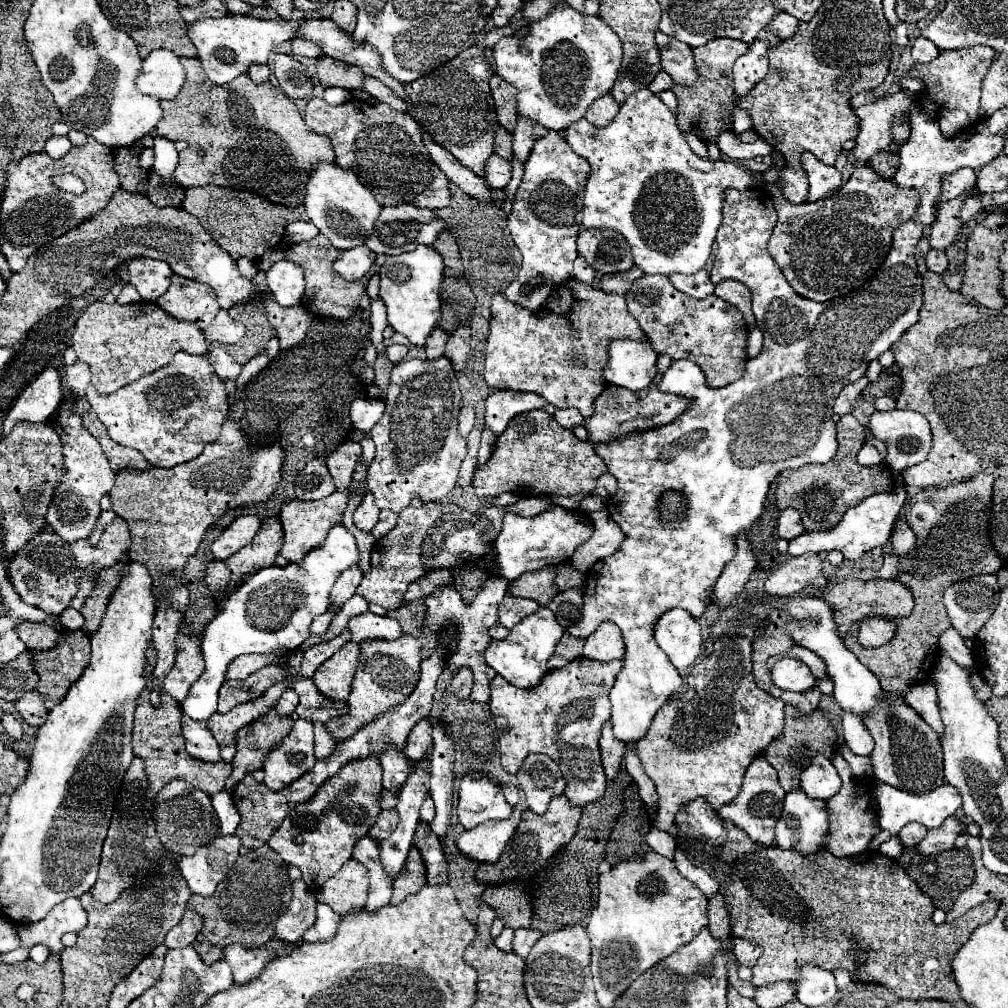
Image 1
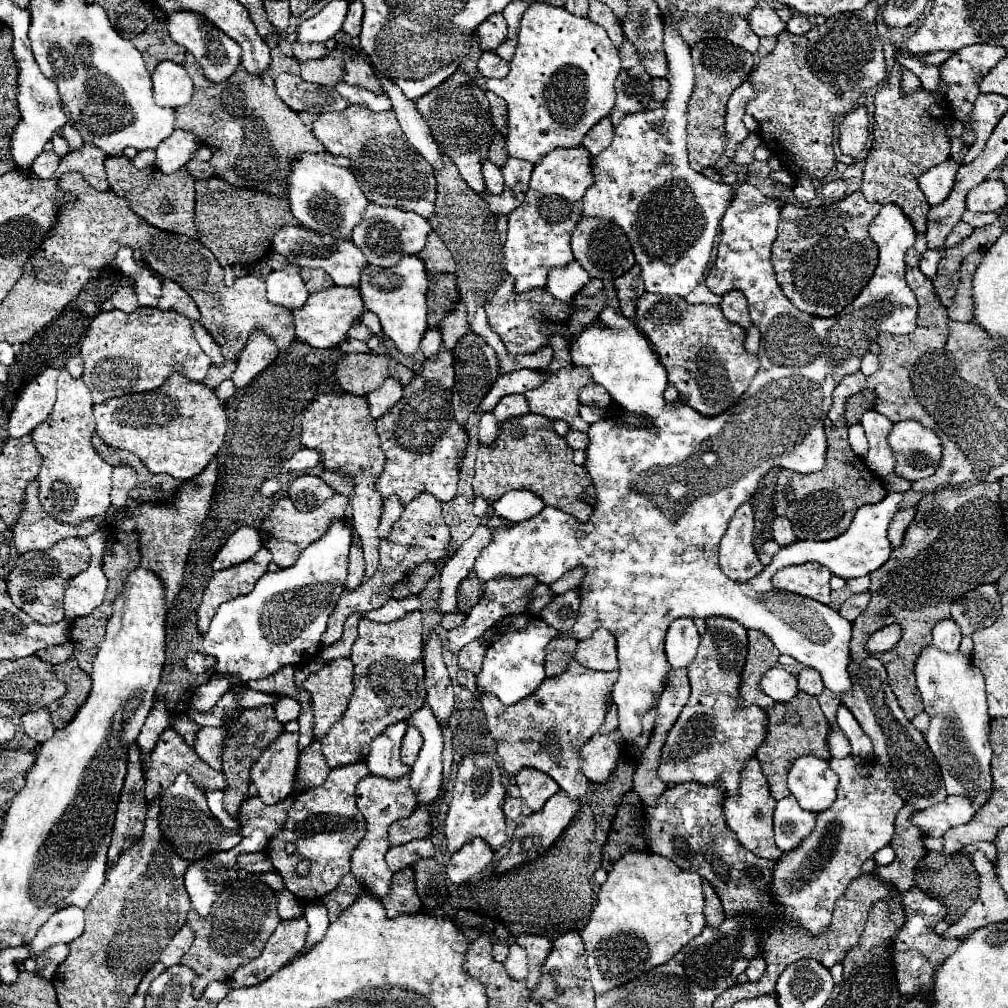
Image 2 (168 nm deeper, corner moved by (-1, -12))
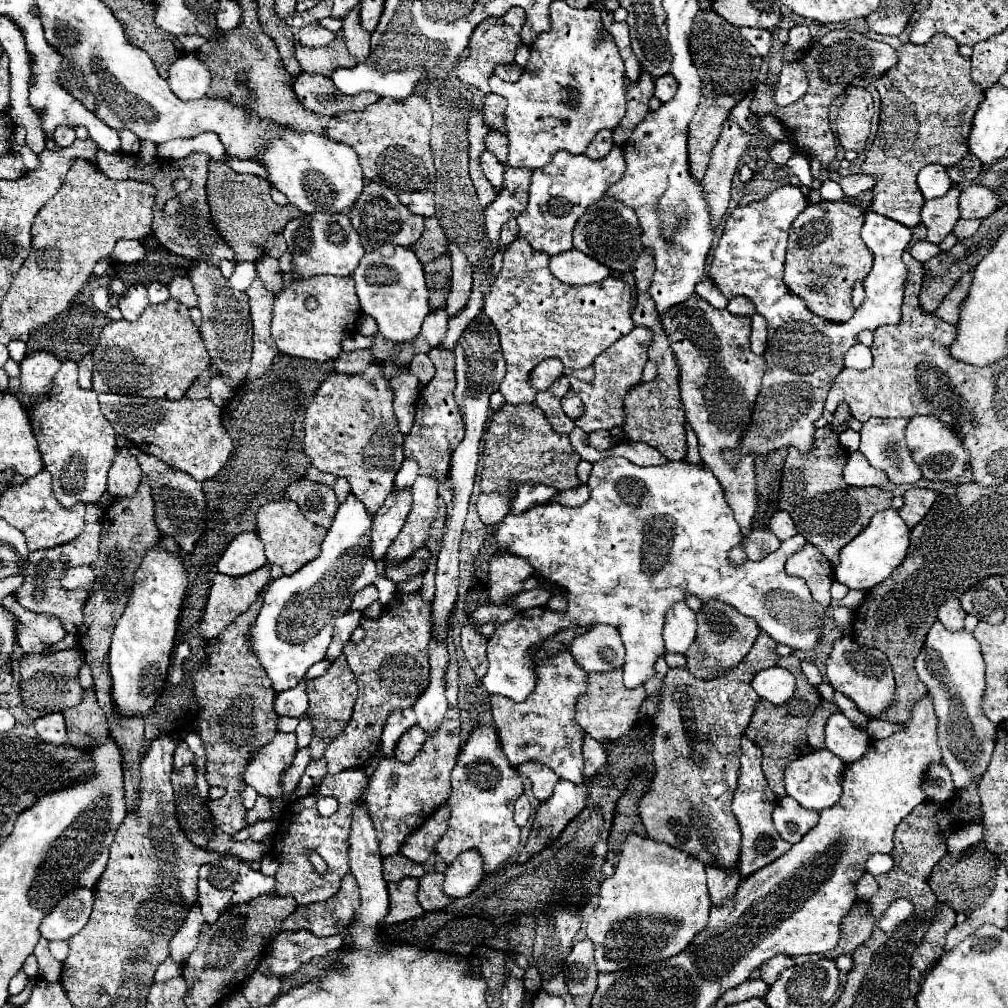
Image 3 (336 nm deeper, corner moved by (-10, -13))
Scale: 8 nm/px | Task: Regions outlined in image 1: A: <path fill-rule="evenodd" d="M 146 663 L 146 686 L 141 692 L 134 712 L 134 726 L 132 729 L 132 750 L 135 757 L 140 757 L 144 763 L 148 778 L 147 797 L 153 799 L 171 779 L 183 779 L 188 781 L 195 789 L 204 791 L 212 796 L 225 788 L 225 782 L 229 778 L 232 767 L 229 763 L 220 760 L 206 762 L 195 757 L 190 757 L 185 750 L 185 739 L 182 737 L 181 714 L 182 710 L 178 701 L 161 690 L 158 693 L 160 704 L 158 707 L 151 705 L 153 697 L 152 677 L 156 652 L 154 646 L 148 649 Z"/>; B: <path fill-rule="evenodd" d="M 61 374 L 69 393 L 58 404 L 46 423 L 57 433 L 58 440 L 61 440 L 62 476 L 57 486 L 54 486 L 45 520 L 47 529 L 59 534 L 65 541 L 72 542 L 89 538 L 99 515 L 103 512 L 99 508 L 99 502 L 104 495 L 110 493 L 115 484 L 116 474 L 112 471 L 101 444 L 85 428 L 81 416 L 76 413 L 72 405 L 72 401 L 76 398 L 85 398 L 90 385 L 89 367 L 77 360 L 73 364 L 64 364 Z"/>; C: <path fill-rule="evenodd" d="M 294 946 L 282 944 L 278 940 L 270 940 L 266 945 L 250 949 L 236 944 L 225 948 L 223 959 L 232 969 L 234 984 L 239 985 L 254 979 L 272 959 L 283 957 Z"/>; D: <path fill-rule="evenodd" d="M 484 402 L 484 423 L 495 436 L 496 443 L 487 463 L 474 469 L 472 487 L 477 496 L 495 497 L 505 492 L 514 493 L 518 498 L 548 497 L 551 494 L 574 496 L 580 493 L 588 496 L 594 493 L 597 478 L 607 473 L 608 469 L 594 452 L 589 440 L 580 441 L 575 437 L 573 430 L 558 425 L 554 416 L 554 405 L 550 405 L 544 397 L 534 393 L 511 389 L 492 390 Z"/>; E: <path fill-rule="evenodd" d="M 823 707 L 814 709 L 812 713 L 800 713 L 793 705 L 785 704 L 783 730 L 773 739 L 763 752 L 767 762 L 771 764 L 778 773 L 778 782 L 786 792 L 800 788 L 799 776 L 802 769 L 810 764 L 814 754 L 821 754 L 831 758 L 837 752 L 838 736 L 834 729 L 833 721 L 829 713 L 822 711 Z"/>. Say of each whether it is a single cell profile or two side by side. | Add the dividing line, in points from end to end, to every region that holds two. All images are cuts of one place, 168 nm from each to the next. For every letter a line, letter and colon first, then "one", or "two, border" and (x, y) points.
A: one
B: one
C: one
D: two, border (553, 414), (543, 408), (520, 412), (515, 414), (495, 437)
E: one

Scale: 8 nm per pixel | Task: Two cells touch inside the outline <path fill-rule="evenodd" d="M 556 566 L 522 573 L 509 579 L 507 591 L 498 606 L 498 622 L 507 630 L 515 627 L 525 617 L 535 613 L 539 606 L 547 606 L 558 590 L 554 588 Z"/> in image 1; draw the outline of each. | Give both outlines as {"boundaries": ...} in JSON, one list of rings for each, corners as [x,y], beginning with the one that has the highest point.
{"boundaries":[[[[548,566],[537,571],[522,573],[514,579],[509,579],[507,591],[515,597],[537,601],[539,605],[547,606],[558,590],[554,588],[556,566]]],[[[505,594],[498,606],[498,622],[507,630],[510,630],[521,620],[525,620],[525,617],[535,613],[539,606],[537,601]]]]}

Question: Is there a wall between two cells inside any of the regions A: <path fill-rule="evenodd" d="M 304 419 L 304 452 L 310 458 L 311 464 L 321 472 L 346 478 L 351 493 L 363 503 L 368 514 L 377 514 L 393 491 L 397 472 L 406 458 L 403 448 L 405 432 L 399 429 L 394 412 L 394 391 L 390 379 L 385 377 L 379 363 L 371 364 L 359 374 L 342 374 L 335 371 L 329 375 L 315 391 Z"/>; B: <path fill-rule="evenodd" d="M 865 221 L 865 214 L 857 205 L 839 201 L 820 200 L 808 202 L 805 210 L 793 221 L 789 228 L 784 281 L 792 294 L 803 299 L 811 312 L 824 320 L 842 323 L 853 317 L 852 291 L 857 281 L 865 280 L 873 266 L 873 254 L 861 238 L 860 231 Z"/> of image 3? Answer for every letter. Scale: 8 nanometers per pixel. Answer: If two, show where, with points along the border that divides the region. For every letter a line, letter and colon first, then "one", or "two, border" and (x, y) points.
A: one
B: one

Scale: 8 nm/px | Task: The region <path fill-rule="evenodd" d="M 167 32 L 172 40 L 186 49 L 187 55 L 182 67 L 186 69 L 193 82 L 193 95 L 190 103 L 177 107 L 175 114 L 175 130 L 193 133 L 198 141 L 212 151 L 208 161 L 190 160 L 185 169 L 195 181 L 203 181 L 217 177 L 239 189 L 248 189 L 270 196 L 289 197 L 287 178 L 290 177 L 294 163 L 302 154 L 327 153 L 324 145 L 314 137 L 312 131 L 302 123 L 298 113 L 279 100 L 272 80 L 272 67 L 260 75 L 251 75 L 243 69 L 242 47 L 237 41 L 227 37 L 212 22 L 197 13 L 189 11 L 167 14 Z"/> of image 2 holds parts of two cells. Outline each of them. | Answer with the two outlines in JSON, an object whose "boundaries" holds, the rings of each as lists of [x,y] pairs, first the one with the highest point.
{"boundaries":[[[[186,11],[167,14],[167,32],[174,42],[196,58],[202,74],[212,83],[227,81],[241,65],[242,47],[240,44],[231,37],[227,37],[212,22],[197,13]]],[[[187,53],[182,67],[193,82],[190,103],[177,107],[175,130],[193,133],[198,141],[212,151],[208,161],[190,160],[185,169],[195,181],[217,177],[239,189],[248,189],[270,196],[289,197],[287,178],[302,154],[327,153],[324,145],[302,123],[298,113],[279,100],[272,80],[272,67],[260,75],[251,75],[240,65],[223,83],[208,81],[196,58]]]]}

